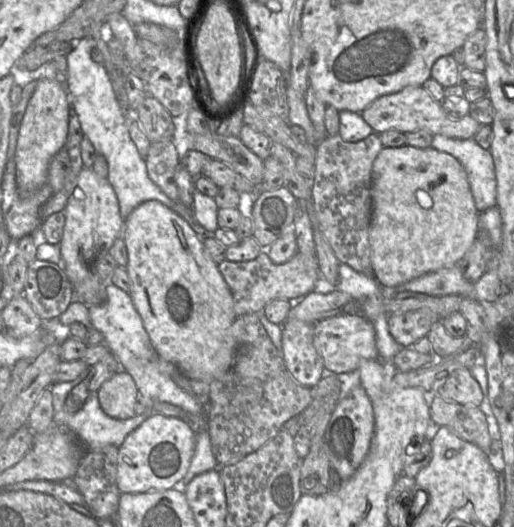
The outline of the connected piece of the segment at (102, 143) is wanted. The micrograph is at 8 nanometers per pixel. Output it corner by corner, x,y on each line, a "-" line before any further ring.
85,37
78,41
71,40
69,42
73,45
73,50
66,56
66,84
73,96
74,109
78,115
84,136
88,137
97,154
103,155
107,160
107,179
116,193
122,219
125,220
141,203
156,200
182,216
202,240
213,238
214,232
207,231
197,222
193,208
185,206
181,201
171,200
149,178
145,158
141,157
130,137
129,119
122,113
107,71
103,64
96,63
91,59
95,38

